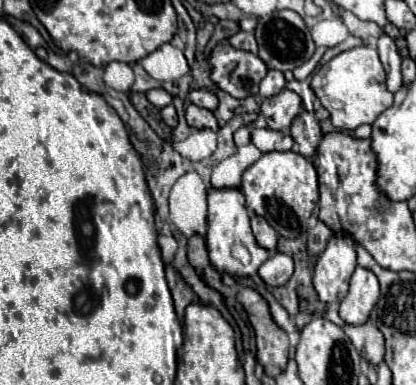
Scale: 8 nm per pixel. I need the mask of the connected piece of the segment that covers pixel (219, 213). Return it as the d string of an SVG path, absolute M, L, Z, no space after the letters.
M210 190L208 192L208 236L206 246L210 262L218 272L228 270L234 276L252 276L268 258L268 250L260 248L252 230L240 190Z

